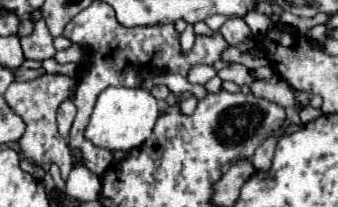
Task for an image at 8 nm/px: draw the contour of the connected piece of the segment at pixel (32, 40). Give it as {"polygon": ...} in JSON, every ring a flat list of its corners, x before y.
{"polygon":[[38,19,36,25,34,25,32,35,22,37,20,43,22,43,22,49,26,59,42,61,42,59,54,58,56,55,53,37,48,27,46,27,44,19]]}

